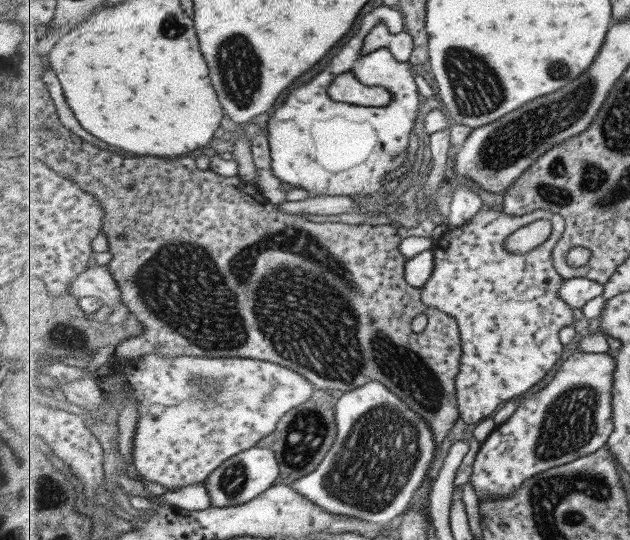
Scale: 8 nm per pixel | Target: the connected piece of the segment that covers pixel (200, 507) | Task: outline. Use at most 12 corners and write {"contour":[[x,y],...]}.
{"contour":[[206,482],[168,490],[164,503],[189,511],[213,506]]}

